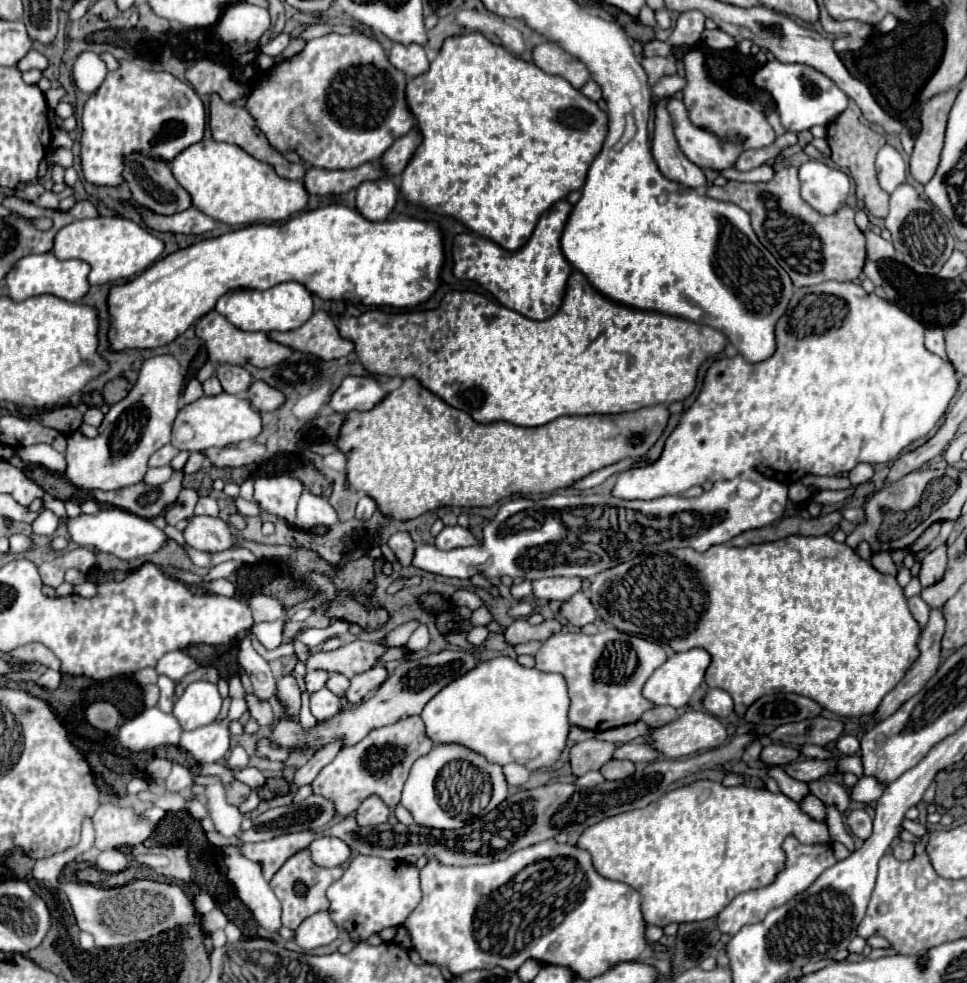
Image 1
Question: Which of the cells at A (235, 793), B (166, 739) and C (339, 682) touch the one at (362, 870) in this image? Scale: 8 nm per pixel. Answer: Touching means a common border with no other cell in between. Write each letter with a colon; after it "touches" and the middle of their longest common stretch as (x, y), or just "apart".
A: apart
B: apart
C: apart

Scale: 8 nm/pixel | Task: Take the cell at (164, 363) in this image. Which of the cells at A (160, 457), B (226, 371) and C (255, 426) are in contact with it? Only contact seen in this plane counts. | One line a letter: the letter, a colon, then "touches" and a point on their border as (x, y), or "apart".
A: touches (154, 452)
B: apart
C: touches (172, 424)

